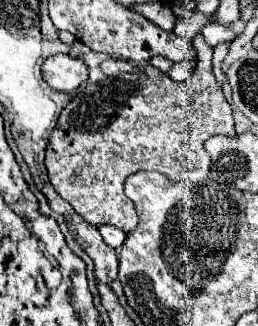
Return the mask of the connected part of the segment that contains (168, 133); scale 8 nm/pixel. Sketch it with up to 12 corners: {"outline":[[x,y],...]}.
{"outline":[[203,46],[185,82],[147,66],[85,84],[49,136],[55,192],[137,226],[137,170],[203,182],[231,104]]}

